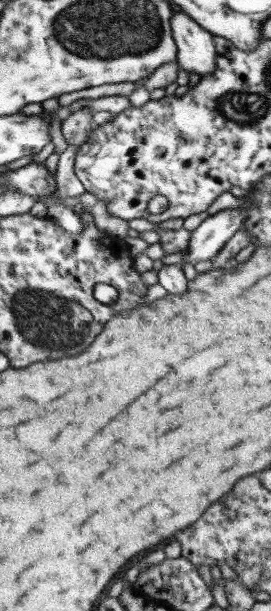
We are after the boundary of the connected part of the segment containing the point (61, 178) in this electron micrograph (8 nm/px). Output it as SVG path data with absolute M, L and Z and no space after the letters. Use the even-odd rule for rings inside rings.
M69 144L60 155L56 169L56 187L54 193L59 197L77 197L86 192L83 183L74 172L74 161L81 147Z

